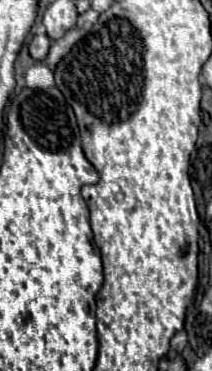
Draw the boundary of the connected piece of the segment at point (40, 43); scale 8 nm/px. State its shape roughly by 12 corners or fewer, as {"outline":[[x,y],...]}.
{"outline":[[34,36],[28,52],[34,60],[44,60],[50,50],[50,38]]}

